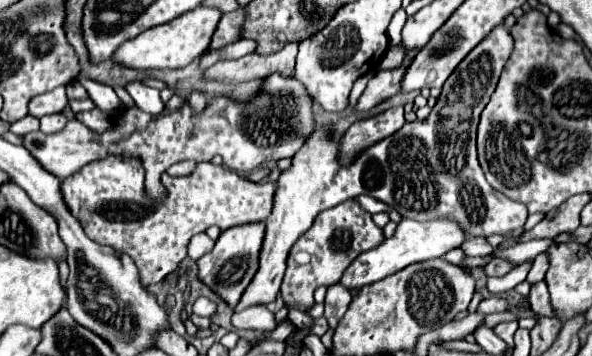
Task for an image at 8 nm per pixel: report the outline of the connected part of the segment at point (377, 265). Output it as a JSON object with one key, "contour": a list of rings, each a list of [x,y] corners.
{"contour":[[[402,219],[392,237],[384,239],[376,249],[370,249],[368,253],[360,253],[360,257],[356,257],[356,261],[352,261],[352,265],[344,271],[340,285],[344,285],[346,289],[360,289],[364,285],[370,285],[374,281],[388,277],[390,273],[404,269],[410,263],[444,257],[450,249],[460,247],[462,241],[466,241],[466,235],[454,221],[436,219],[436,221],[420,223],[420,221],[412,221],[412,219]]]}

